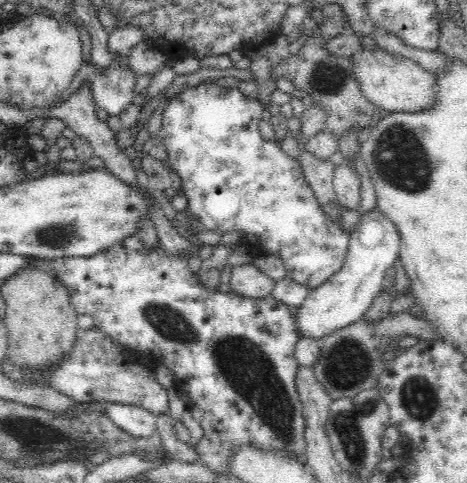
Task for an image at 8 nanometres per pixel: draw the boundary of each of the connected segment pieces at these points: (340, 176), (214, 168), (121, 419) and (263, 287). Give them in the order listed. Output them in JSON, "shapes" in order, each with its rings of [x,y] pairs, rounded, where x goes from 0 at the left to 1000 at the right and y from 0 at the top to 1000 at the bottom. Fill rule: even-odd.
{"shapes":[[[[739,337],[719,342],[713,352],[711,385],[728,427],[745,437],[769,435],[773,412],[773,373],[767,358]]],[[[445,170],[424,172],[422,176],[398,182],[394,190],[375,195],[373,201],[362,203],[355,219],[347,232],[347,261],[340,273],[343,286],[351,308],[355,308],[355,321],[360,321],[360,335],[366,348],[377,354],[377,360],[388,371],[388,387],[383,398],[392,400],[398,408],[400,422],[396,429],[398,449],[407,460],[409,484],[426,489],[428,484],[456,478],[469,482],[469,487],[484,484],[495,476],[503,476],[522,489],[522,499],[531,511],[531,522],[542,530],[561,528],[563,532],[587,528],[604,540],[608,557],[612,557],[612,573],[630,580],[638,588],[647,588],[653,596],[672,598],[702,582],[702,576],[711,573],[730,551],[737,538],[739,522],[743,518],[747,487],[737,480],[728,468],[707,460],[696,439],[687,433],[690,424],[681,418],[672,395],[653,371],[645,340],[630,325],[615,321],[604,308],[602,300],[587,290],[565,290],[555,271],[555,257],[561,251],[561,232],[565,222],[561,213],[548,205],[540,205],[531,199],[522,199],[522,193],[505,180],[471,180],[463,170],[450,174]],[[529,487],[548,489],[550,497],[544,503],[527,499]]],[[[236,834],[227,861],[261,892],[291,907],[319,905],[336,890],[332,863],[317,849],[289,839]]],[[[540,542],[522,551],[503,551],[495,561],[495,600],[525,617],[574,617],[591,584],[542,551]]]]}

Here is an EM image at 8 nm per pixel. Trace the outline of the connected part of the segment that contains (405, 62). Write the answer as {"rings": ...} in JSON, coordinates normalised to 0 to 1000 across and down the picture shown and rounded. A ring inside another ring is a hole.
{"rings":[[[782,95],[756,108],[752,116],[745,116],[749,130],[756,133],[756,153],[762,168],[767,168],[767,180],[771,188],[788,209],[805,217],[814,226],[831,228],[835,234],[852,234],[852,228],[863,232],[895,232],[895,228],[912,228],[929,199],[934,199],[936,174],[931,153],[906,145],[893,128],[852,116],[850,112],[835,112],[827,104],[818,104],[814,97],[805,101],[784,101]]]}

